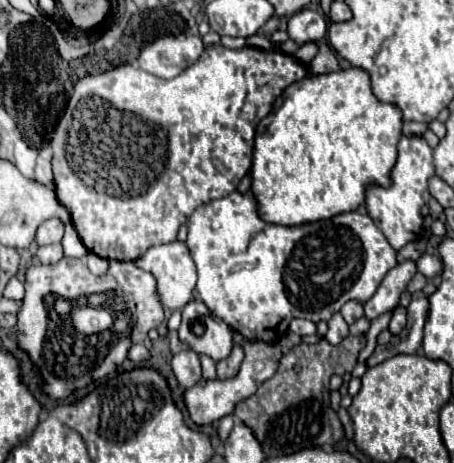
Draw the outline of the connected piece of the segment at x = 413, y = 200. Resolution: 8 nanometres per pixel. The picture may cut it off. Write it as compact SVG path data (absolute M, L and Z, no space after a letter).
M403 136L399 140L399 158L391 170L391 186L383 188L377 184L369 184L365 190L365 208L373 222L381 228L389 244L399 250L407 242L413 242L423 232L423 216L421 206L427 204L427 180L435 174L433 168L433 150L421 136Z

